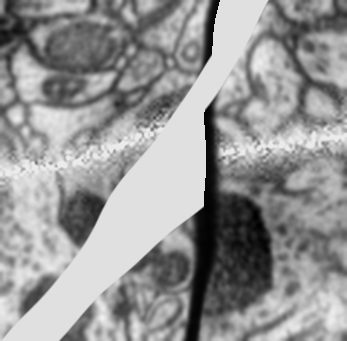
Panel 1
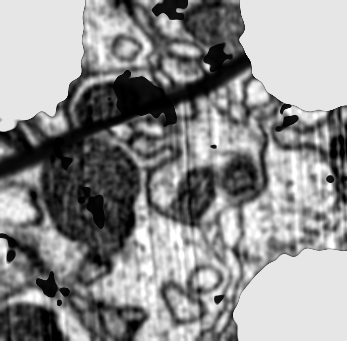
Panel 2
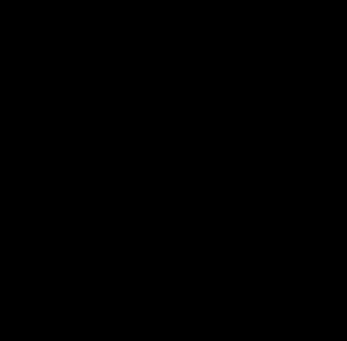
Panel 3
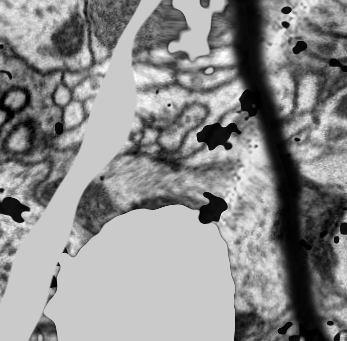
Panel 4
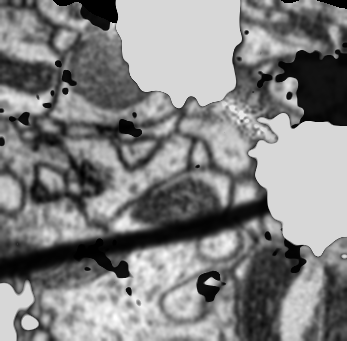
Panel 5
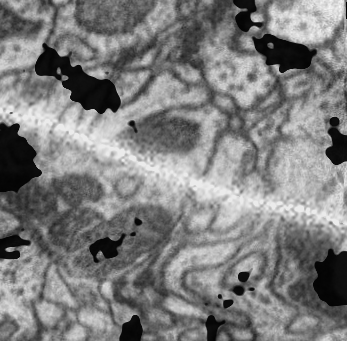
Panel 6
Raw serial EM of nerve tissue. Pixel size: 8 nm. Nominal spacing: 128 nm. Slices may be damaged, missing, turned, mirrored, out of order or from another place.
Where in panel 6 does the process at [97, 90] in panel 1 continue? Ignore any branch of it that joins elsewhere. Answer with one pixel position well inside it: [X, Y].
[0, 15]

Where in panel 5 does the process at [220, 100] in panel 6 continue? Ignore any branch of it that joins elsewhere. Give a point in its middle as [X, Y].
[200, 156]

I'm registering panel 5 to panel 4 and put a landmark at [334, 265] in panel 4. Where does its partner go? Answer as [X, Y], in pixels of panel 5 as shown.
[278, 329]

